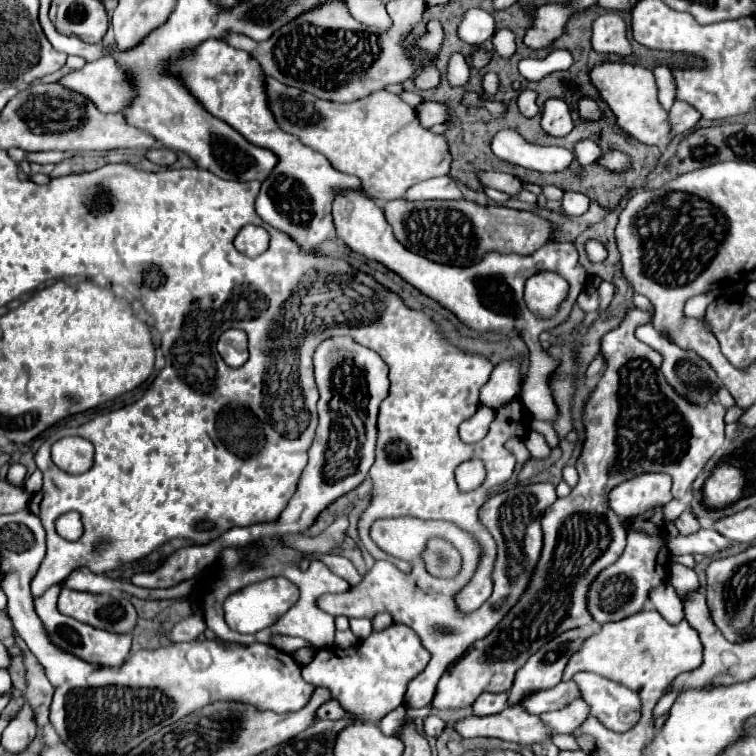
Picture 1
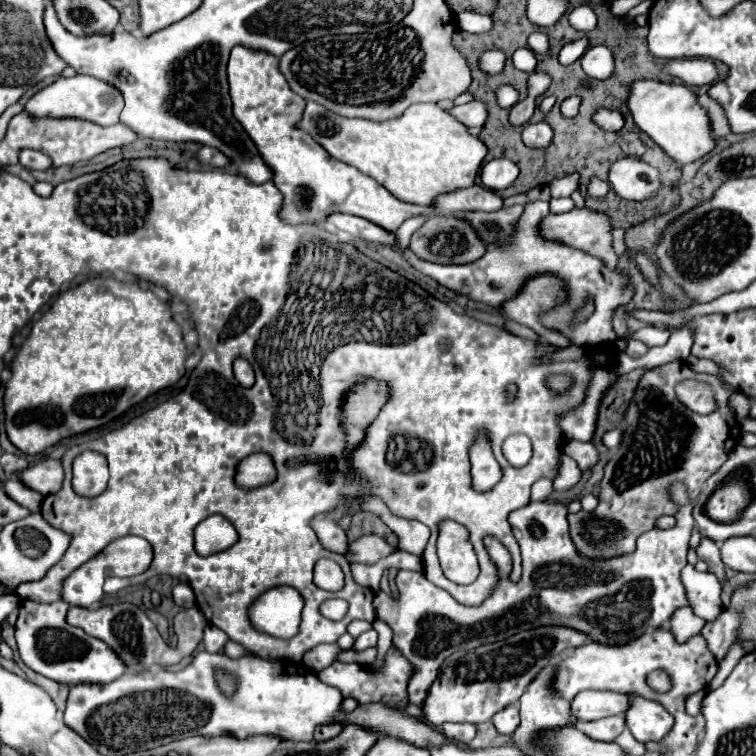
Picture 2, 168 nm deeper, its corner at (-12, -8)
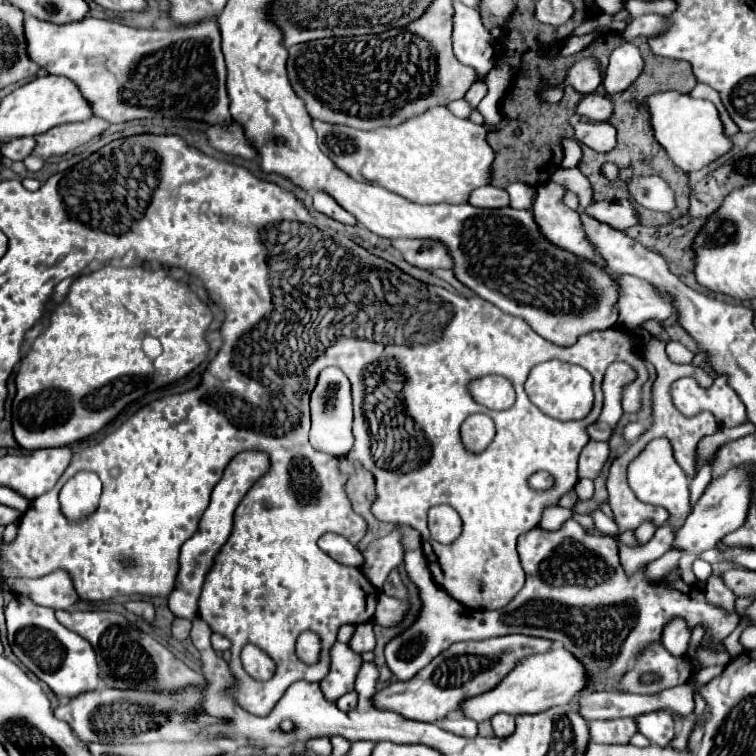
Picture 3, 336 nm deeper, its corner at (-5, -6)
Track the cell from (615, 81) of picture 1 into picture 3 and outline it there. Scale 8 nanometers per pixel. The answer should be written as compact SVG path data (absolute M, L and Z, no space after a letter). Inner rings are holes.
M665 91L649 97L647 107L657 141L665 147L671 161L685 173L699 171L733 149L733 141L725 135L719 113L711 105L711 101L693 99L691 95L683 95L677 91Z

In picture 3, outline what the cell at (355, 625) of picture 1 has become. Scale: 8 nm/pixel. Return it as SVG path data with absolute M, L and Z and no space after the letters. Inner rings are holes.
M361 623L355 629L353 639L349 641L351 649L355 653L365 653L365 651L373 651L375 649L375 635L373 635L373 623Z

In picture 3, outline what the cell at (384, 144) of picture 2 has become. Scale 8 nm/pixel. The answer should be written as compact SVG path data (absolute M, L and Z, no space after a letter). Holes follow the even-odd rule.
M433 107L425 111L421 117L413 117L413 121L405 121L399 127L385 127L375 131L357 131L343 125L329 125L323 121L313 121L313 127L319 137L321 151L349 177L355 181L365 179L369 183L377 183L379 187L393 191L413 203L467 203L471 191L477 187L491 183L491 163L495 159L495 151L487 143L487 129L483 125L475 125L469 119L455 117L447 107Z

